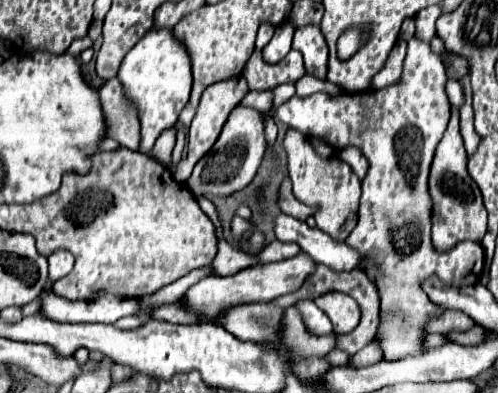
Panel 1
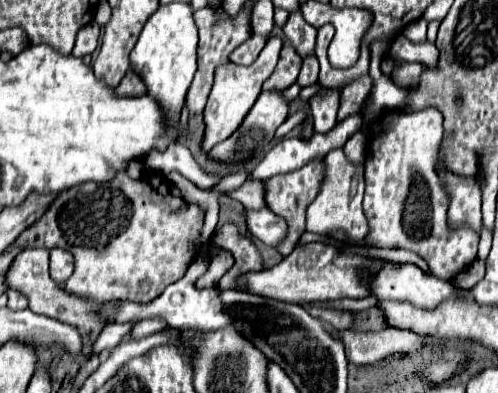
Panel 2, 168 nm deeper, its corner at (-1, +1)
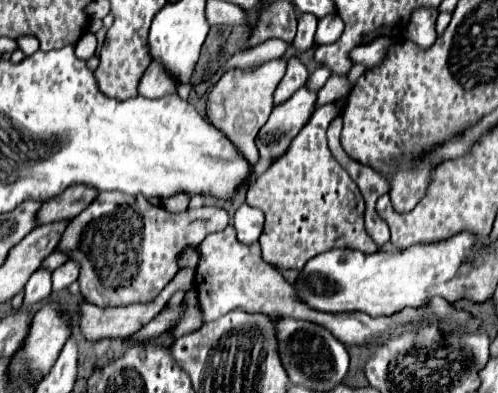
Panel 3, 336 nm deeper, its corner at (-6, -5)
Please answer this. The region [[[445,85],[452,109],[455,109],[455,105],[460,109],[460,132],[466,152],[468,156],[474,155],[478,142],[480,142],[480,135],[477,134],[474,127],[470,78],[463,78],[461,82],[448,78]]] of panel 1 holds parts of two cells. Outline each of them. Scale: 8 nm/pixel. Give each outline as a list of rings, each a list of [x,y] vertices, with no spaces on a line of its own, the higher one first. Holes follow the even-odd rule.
[[[463,78],[460,82],[464,90],[464,106],[460,109],[460,132],[466,152],[468,156],[474,155],[477,151],[480,135],[477,134],[474,127],[474,112],[472,108],[472,89],[470,86],[470,78]]]
[[[447,79],[445,84],[445,90],[447,91],[447,96],[449,97],[449,103],[451,103],[452,109],[455,109],[455,105],[461,109],[464,106],[464,90],[462,89],[461,83],[455,81],[454,79]]]

